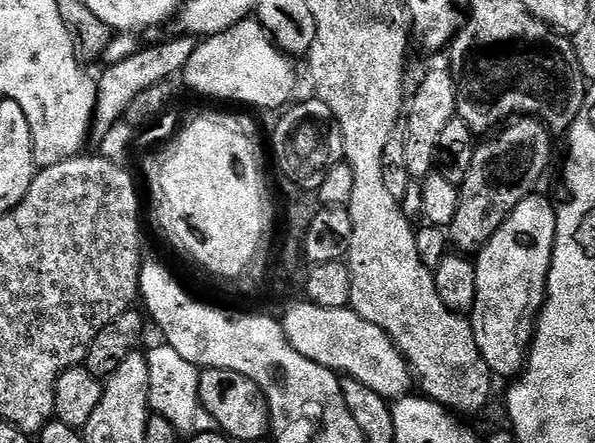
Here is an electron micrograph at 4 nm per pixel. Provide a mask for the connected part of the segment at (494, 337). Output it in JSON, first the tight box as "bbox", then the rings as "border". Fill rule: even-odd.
{"bbox":[468,195,555,379],"border":[[[539,195],[525,197],[477,254],[476,303],[468,320],[476,335],[476,347],[484,355],[495,378],[513,379],[522,372],[534,326],[546,299],[546,279],[554,250],[555,206]]]}

